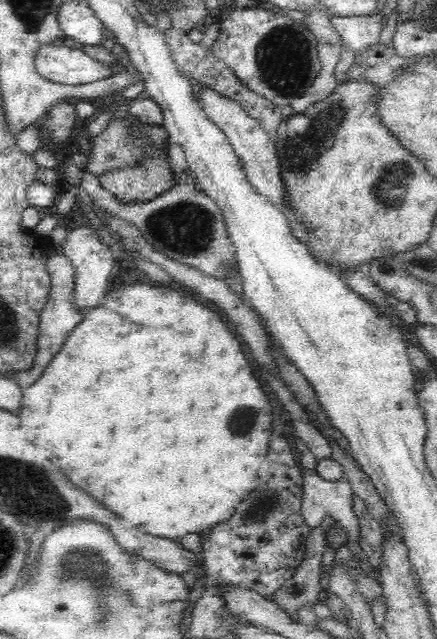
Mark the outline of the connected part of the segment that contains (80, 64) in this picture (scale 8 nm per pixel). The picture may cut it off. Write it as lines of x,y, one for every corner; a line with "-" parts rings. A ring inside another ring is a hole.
53,42
40,44
32,56
32,67
37,76
59,86
86,85
113,76
98,61
82,49
73,50
67,45
54,45

